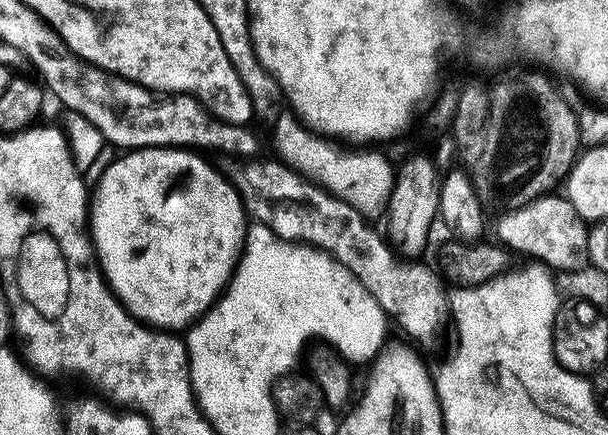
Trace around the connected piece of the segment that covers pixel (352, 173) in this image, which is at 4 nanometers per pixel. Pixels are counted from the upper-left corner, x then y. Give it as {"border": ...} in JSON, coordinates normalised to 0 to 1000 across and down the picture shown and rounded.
{"border":[[[467,255],[461,274],[449,285],[451,343],[456,368],[482,389],[484,395],[515,416],[525,434],[536,437],[548,453],[589,476],[594,462],[615,462],[622,480],[633,483],[648,437],[651,389],[641,382],[641,370],[622,347],[576,347],[567,352],[548,322],[538,320],[513,297],[503,294],[482,257]]]}

